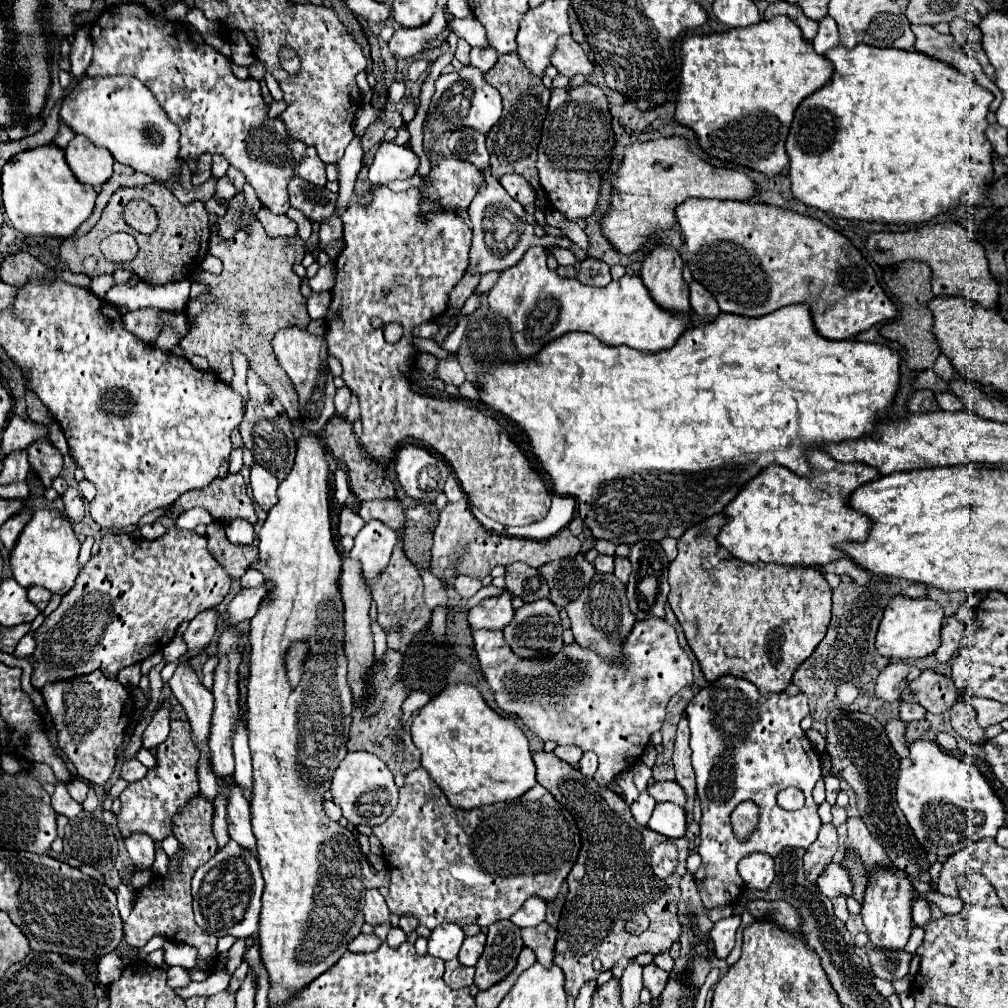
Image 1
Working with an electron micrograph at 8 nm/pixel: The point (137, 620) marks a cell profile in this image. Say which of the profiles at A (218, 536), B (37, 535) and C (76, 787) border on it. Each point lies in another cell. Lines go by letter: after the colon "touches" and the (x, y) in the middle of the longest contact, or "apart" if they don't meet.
A: touches (215, 558)
B: touches (74, 582)
C: apart

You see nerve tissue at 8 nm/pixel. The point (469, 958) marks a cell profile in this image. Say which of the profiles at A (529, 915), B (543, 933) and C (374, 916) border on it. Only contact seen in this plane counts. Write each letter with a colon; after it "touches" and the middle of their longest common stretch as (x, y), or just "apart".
A: apart
B: apart
C: apart

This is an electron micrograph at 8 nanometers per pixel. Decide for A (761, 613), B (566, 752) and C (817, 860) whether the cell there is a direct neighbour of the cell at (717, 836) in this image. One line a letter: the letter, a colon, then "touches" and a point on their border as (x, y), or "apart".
A: touches (749, 681)
B: apart
C: touches (816, 837)

